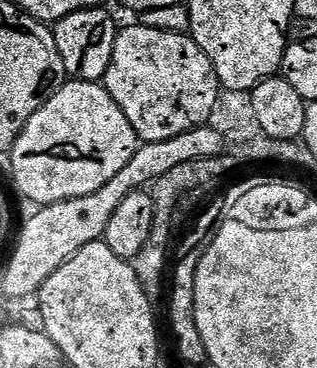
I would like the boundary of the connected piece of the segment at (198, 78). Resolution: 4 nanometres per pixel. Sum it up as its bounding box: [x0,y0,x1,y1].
[101,25,221,143]

